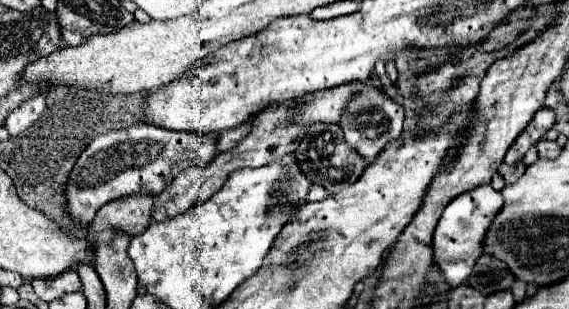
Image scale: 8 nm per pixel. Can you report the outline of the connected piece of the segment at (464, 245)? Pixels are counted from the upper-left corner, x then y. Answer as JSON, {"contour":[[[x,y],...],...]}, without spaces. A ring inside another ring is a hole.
{"contour":[[[479,185],[463,195],[457,195],[443,211],[435,233],[433,233],[433,263],[439,267],[443,279],[457,287],[467,281],[475,261],[479,259],[479,243],[483,241],[483,231],[487,231],[487,223],[491,223],[495,211],[503,205],[503,197],[491,185]]]}

